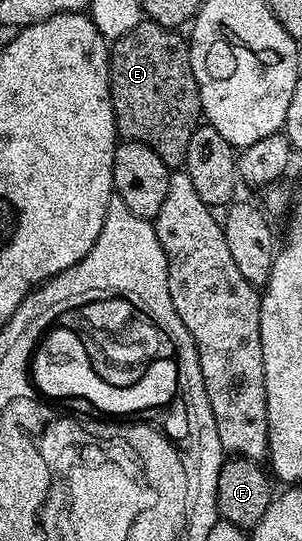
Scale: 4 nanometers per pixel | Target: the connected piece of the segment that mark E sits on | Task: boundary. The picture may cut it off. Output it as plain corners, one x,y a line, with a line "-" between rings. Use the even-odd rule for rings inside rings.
146,18
140,19
139,24
129,34
125,34
119,40
114,41
110,45
111,53
111,105
113,106
113,114
115,115
115,130
123,140
136,140
145,146
149,146
157,154
157,158
161,158
161,162
165,162
165,166
172,170
183,168
185,162
185,154
189,150
189,138
193,138
193,130
199,127
203,114
203,107
199,101
199,87
193,78
193,66
191,65
191,49
188,41
179,37
180,33
174,28
166,28
157,22

